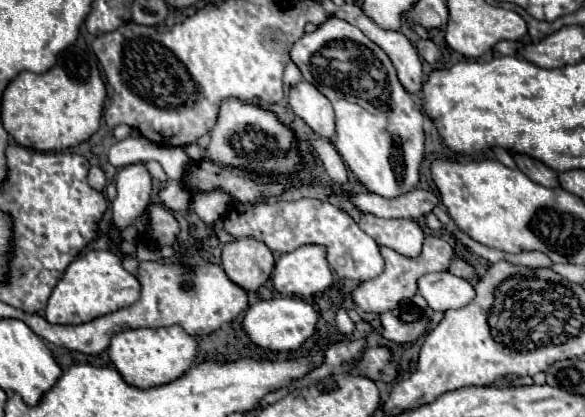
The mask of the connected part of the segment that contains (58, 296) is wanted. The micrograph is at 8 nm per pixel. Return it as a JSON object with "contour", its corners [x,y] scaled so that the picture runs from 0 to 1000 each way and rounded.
{"contour":[[[154,600],[133,614],[109,652],[106,671],[89,695],[79,734],[79,767],[85,777],[144,777],[168,758],[198,748],[229,729],[239,715],[239,676],[215,652],[209,624],[191,600]]]}

